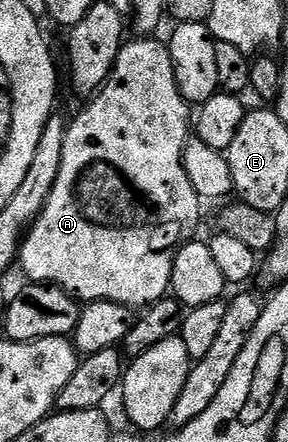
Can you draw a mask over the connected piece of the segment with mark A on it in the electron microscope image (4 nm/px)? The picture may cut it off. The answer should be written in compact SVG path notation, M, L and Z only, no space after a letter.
M138 36L135 39L135 42L127 41L123 45L102 89L87 101L90 103L74 119L69 119L64 136L64 156L60 160L60 176L56 176L56 184L44 204L41 216L34 221L34 225L27 230L26 237L22 240L17 265L22 266L31 283L58 286L83 303L115 302L131 308L147 308L167 297L175 251L197 235L194 233L197 232L198 221L202 218L203 203L196 188L192 188L192 180L188 180L188 172L184 172L184 148L192 134L192 106L184 100L176 84L170 47L165 41L157 42L157 37L154 36Z

